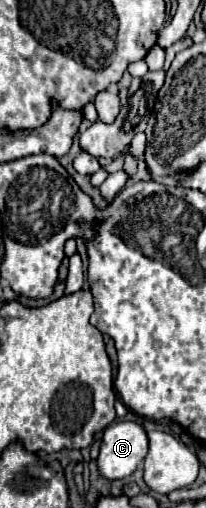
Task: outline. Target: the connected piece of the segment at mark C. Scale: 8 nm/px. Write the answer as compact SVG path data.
M116 421L106 427L100 455L96 459L98 473L108 479L124 479L136 471L148 453L146 431L134 421Z

